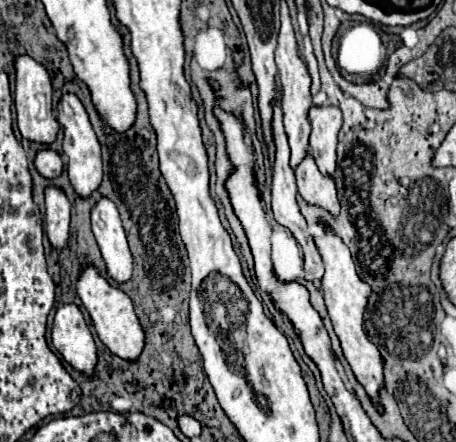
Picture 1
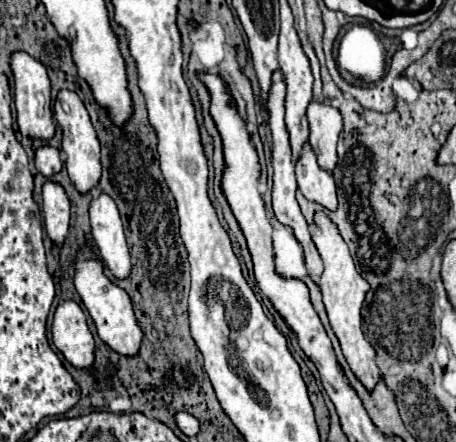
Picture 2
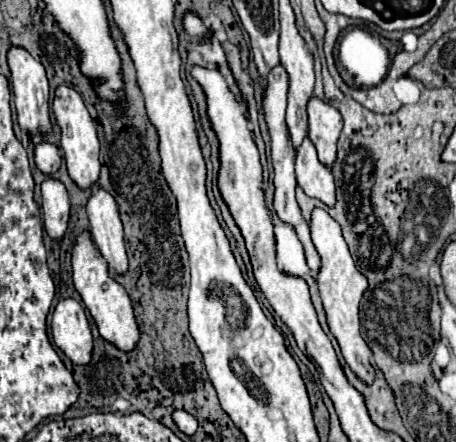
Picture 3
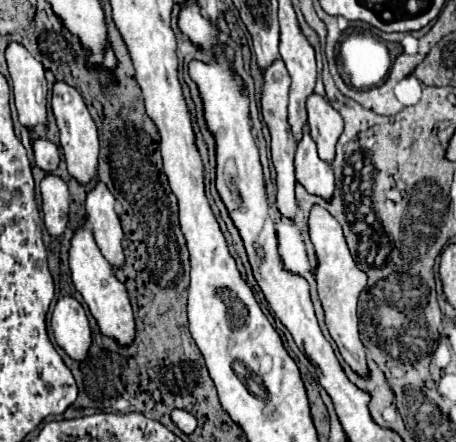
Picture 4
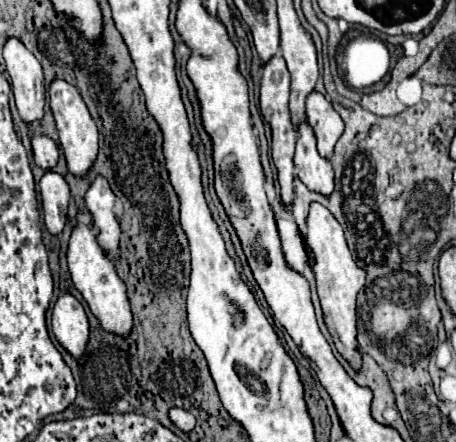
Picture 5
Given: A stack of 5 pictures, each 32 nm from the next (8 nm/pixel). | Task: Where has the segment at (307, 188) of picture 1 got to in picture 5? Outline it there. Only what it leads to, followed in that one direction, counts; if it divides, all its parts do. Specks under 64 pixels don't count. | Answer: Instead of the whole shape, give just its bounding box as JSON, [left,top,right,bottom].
[294,122,334,196]

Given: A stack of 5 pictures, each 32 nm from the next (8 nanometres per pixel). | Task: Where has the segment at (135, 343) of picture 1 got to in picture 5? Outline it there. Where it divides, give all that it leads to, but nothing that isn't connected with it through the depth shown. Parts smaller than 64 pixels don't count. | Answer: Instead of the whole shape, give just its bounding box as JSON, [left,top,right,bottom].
[68,212,132,338]

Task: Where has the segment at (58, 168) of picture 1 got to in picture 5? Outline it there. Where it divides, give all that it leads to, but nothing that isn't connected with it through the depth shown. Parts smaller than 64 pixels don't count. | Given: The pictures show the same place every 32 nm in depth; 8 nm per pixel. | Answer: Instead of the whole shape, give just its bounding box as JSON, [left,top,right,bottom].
[32,136,58,170]

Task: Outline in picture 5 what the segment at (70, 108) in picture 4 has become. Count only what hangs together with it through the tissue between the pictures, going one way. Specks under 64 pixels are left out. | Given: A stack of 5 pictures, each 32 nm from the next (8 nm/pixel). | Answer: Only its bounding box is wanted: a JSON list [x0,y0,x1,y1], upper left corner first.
[48,80,98,178]

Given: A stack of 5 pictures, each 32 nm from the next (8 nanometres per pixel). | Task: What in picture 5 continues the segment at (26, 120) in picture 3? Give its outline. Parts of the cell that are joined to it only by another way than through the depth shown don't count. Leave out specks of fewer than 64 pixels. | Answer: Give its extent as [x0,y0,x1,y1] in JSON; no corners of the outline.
[4,38,46,124]

